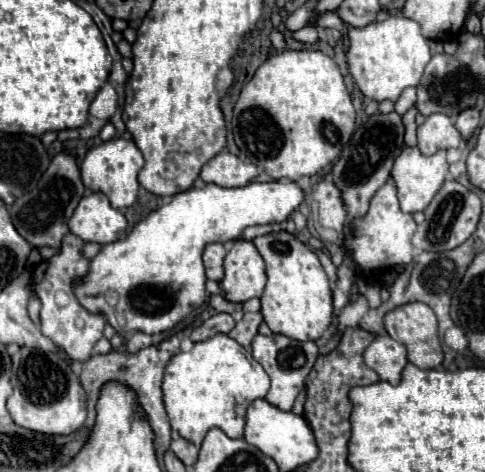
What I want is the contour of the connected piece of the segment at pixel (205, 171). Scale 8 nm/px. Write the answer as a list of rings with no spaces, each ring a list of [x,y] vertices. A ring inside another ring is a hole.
[[[220,152],[218,156],[214,156],[210,162],[206,162],[202,166],[200,178],[206,184],[236,188],[236,186],[244,186],[244,184],[252,182],[256,178],[256,174],[258,174],[258,170],[254,164],[246,164],[230,152]]]

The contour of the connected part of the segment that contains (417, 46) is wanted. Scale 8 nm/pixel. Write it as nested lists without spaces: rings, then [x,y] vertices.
[[[402,14],[390,16],[384,22],[372,22],[364,28],[350,28],[350,50],[346,54],[350,74],[368,100],[396,102],[404,88],[418,86],[420,76],[430,62],[432,54],[428,40],[424,40],[420,26]]]

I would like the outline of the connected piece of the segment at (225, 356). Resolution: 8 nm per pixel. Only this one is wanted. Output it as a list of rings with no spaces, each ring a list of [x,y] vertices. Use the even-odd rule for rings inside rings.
[[[226,334],[214,336],[204,342],[196,342],[190,352],[178,352],[176,356],[172,356],[172,360],[166,366],[164,382],[162,382],[164,406],[168,412],[172,430],[196,446],[202,444],[202,440],[210,428],[220,428],[226,436],[240,438],[244,432],[246,408],[256,398],[264,398],[268,388],[270,388],[270,380],[268,380],[268,374],[264,372],[264,368],[252,358],[252,354],[246,348],[242,348],[236,340],[232,340]]]

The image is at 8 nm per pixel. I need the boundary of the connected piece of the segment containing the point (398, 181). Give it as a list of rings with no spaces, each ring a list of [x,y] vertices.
[[[404,146],[400,156],[396,158],[394,162],[394,168],[392,168],[392,180],[396,184],[396,190],[398,190],[398,200],[400,200],[400,208],[406,212],[406,214],[416,214],[416,212],[422,212],[432,196],[440,190],[440,184],[444,182],[448,174],[448,162],[446,162],[446,150],[440,150],[432,156],[424,156],[420,154],[418,148],[410,148],[410,146]]]

